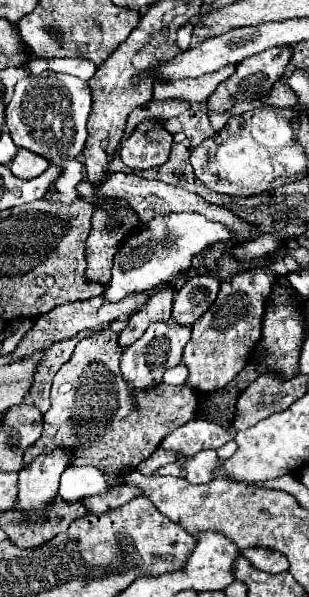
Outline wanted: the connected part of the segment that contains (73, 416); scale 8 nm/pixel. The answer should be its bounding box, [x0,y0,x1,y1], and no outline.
[24,321,198,475]

